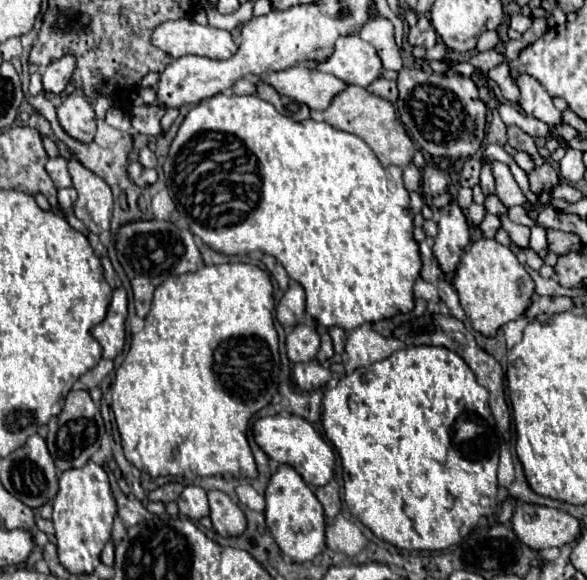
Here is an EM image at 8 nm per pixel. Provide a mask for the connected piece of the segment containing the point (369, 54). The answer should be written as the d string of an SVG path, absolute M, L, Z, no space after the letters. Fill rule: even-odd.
M349 34L339 36L333 54L323 62L315 62L313 68L333 74L347 84L367 88L375 78L381 76L383 64L377 56L377 50L369 42L361 40L355 34Z

